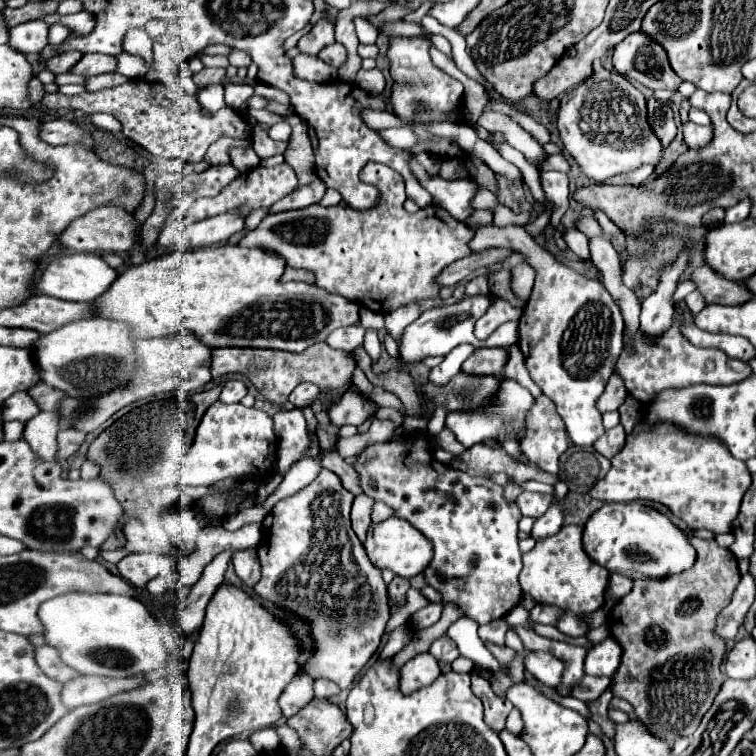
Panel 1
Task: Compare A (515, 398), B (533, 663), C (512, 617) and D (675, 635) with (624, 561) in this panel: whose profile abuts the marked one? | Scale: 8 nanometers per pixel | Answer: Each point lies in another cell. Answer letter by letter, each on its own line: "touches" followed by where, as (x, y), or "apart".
A: apart
B: apart
C: apart
D: touches (677, 573)

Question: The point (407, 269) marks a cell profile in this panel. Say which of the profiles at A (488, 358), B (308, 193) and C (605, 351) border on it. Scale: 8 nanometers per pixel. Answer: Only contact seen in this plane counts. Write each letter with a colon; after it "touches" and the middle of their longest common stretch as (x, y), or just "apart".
A: apart
B: touches (293, 209)
C: touches (470, 240)

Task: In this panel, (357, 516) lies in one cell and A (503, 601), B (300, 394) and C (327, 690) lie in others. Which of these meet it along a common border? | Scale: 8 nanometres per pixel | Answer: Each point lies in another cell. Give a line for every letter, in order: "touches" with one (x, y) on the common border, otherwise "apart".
A: touches (368, 496)
B: apart
C: apart

